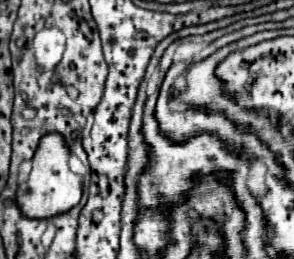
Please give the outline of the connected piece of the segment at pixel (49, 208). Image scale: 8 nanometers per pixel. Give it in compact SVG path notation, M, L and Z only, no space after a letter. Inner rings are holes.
M52 132L46 134L40 144L38 150L32 158L32 172L28 176L28 182L18 186L18 206L20 210L24 210L24 214L28 214L28 218L52 218L58 216L62 212L68 212L72 206L76 206L80 202L82 196L82 176L74 174L68 166L72 152L64 140L62 134Z

